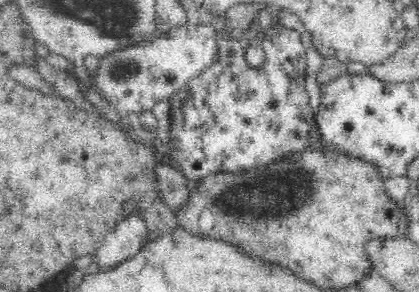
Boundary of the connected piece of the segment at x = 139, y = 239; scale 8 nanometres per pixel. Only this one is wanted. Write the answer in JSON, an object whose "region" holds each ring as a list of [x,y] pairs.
{"region":[[[138,213],[129,215],[102,238],[102,243],[93,252],[92,262],[99,270],[103,270],[117,267],[119,263],[131,259],[146,241],[146,229]]]}

